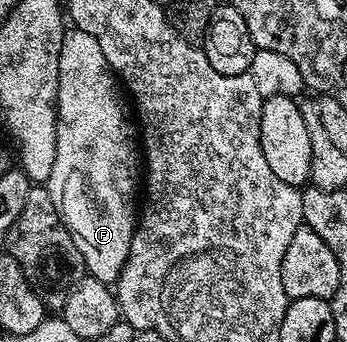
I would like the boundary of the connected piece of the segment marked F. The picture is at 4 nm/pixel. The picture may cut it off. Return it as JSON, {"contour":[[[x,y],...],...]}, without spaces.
{"contour":[[[77,28],[67,29],[60,48],[56,164],[52,164],[48,189],[58,215],[70,229],[76,248],[84,260],[86,274],[107,284],[117,283],[124,268],[124,260],[128,260],[136,225],[136,199],[140,194],[139,187],[138,190],[134,187],[134,181],[140,178],[140,142],[136,137],[135,119],[128,106],[126,111],[122,94],[124,98],[123,87],[110,69],[108,60],[104,60],[100,44],[96,44],[88,32]]]}

